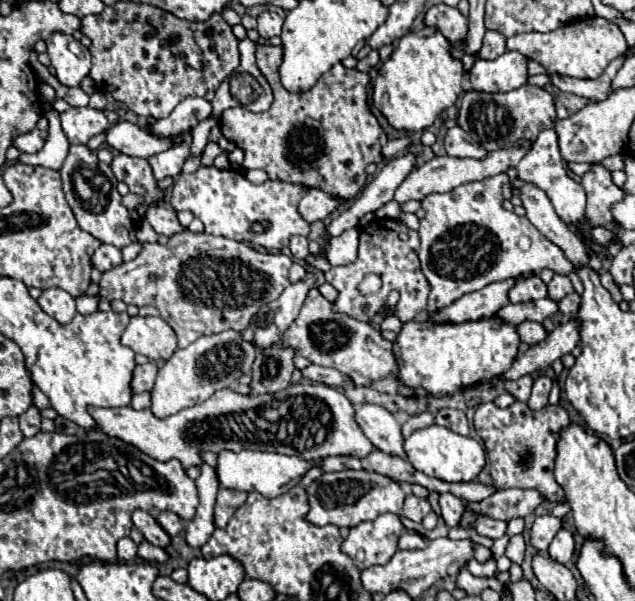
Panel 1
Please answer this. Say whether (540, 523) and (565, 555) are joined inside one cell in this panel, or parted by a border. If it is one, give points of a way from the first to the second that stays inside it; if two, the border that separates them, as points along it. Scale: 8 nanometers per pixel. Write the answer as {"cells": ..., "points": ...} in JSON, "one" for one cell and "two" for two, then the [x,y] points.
{"cells":"two","points":[[547,552],[548,548],[550,547],[551,541],[554,539],[554,536],[556,536],[556,534],[558,534],[558,532],[563,528]]}

